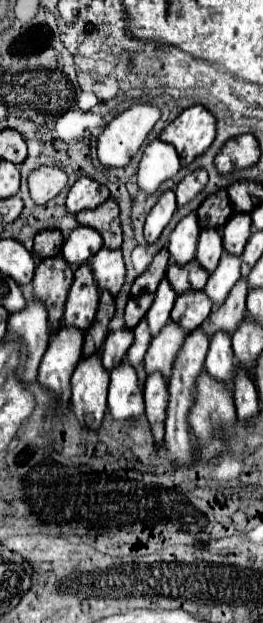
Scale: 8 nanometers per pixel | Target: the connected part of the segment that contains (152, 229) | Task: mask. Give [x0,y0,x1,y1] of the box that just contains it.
[144,190,176,244]

